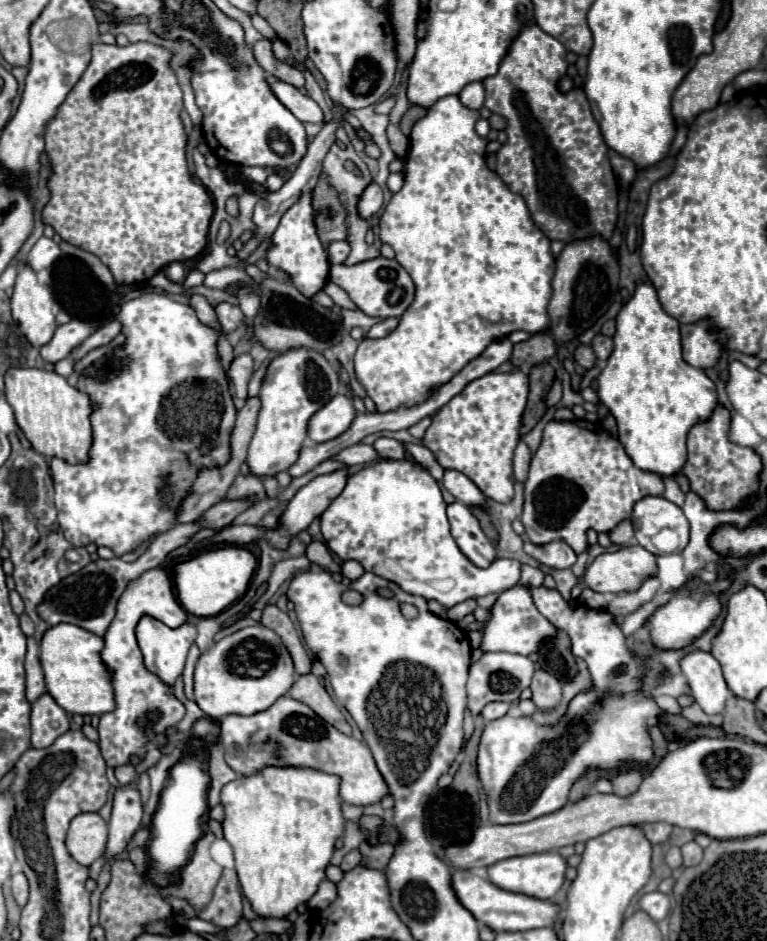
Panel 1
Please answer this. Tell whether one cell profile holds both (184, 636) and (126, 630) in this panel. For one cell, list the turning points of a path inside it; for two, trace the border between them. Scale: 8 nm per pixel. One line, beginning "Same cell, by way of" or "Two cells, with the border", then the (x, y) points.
Two cells, with the border (154, 673), (146, 668), (144, 655), (141, 653), (140, 646), (138, 646), (136, 638), (137, 623), (145, 615), (151, 616), (173, 629), (191, 621)

